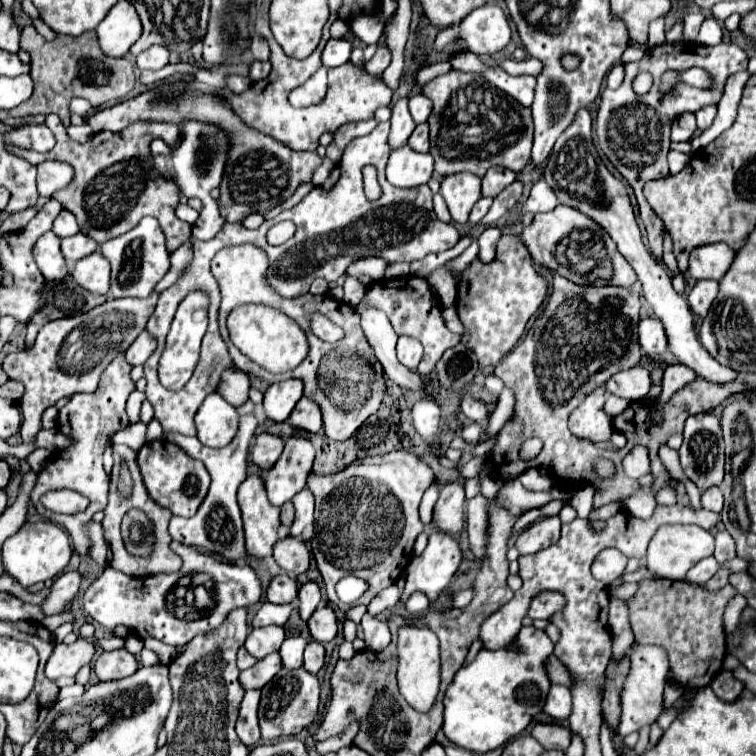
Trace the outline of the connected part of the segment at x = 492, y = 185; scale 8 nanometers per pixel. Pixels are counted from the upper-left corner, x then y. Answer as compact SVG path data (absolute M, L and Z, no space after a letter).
M491 168L487 170L487 174L483 176L483 186L481 186L481 196L489 196L495 198L501 190L505 190L505 186L509 186L515 180L515 174L507 168Z

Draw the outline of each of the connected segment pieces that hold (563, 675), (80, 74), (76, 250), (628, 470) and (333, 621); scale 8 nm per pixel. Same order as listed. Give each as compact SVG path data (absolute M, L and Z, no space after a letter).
M551 654L545 662L545 670L547 676L551 680L551 684L563 684L563 686L571 686L571 676L569 670L565 670L565 666L561 666L561 662L557 660L555 654Z
M85 32L77 38L57 36L55 40L43 46L43 40L35 40L31 46L31 78L33 78L33 96L29 102L11 110L11 116L27 114L49 114L55 112L63 126L69 126L69 102L79 96L91 102L91 106L105 106L109 102L121 100L135 86L135 68L127 58L111 58L101 52L95 32Z
M75 234L75 236L69 236L65 240L61 240L61 250L63 250L63 256L69 264L93 254L97 250L97 242L93 242L89 236L85 234Z
M637 446L629 452L629 456L623 460L623 470L629 478L639 478L643 474L649 472L649 456L647 456L647 450Z
M321 606L307 620L307 626L311 630L311 636L317 642L329 642L337 634L337 618L335 618L335 612L329 606Z

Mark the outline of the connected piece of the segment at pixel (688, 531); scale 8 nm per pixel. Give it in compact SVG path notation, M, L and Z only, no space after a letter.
M665 524L651 538L645 564L659 578L681 580L691 566L695 566L699 560L711 554L713 554L713 534L709 530L703 530L699 526L685 526L685 524Z

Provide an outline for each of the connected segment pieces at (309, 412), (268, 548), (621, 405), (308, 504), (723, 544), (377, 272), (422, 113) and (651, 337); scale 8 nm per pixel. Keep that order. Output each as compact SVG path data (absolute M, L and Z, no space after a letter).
M301 398L301 400L297 402L297 406L293 408L287 424L289 424L291 428L307 430L307 432L315 434L315 432L319 432L321 426L323 426L323 422L321 422L321 410L319 410L319 406L317 406L313 400Z
M247 476L239 488L239 506L243 514L245 548L253 558L267 558L279 540L279 508L267 502L265 484L259 476Z
M609 396L607 402L605 402L605 410L611 414L611 416L617 416L621 414L631 402L625 400L625 398L619 398L619 396Z
M303 488L291 502L295 504L295 522L289 528L289 536L297 538L297 536L301 536L301 532L303 532L305 526L315 523L315 501L311 490Z
M717 530L715 532L715 550L713 556L721 565L727 560L736 557L735 542L727 530Z
M361 258L347 268L347 276L353 276L357 280L363 276L369 276L371 280L383 280L385 268L387 268L387 262L381 258Z
M415 94L409 98L409 112L415 120L415 124L423 124L427 122L429 114L431 114L431 102L429 98L425 98L423 94Z
M645 318L639 322L639 344L647 354L663 354L667 350L667 338L657 318Z

